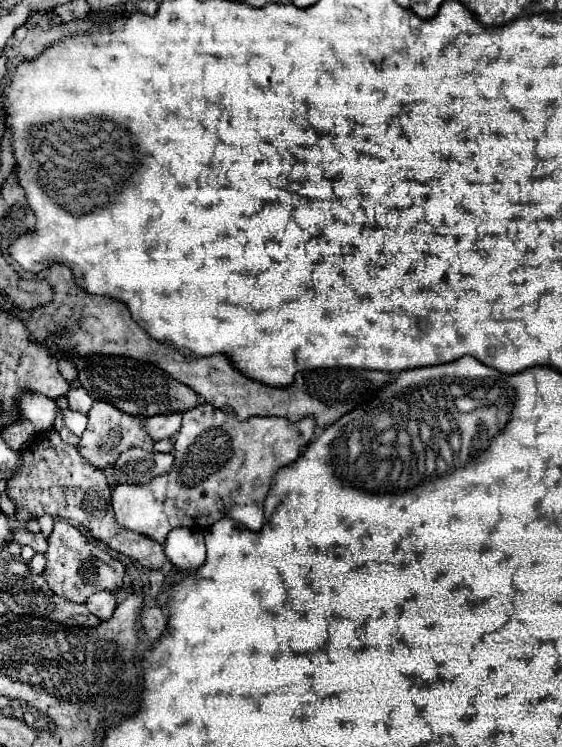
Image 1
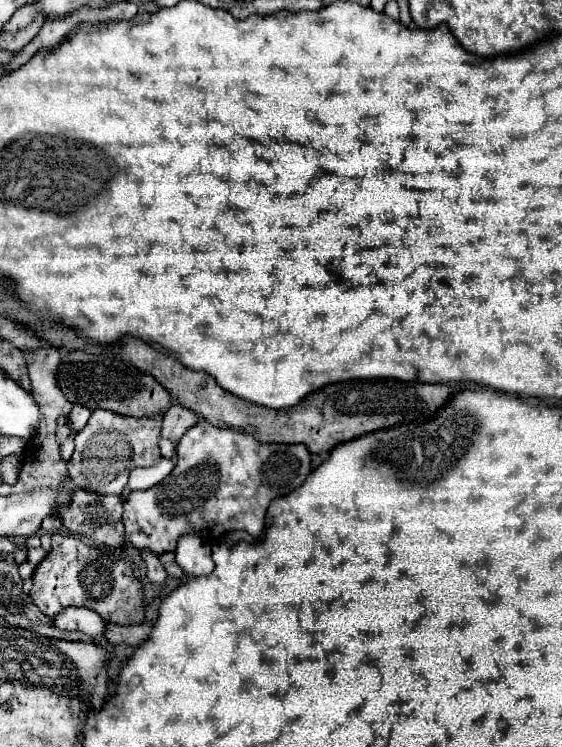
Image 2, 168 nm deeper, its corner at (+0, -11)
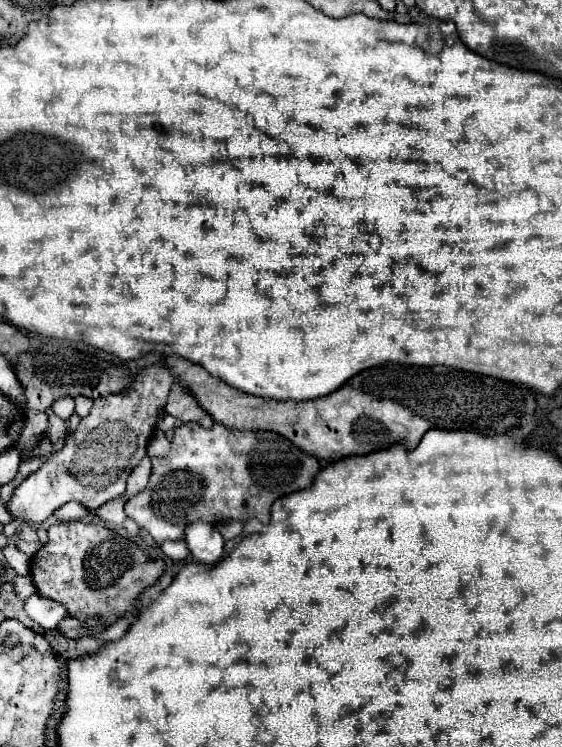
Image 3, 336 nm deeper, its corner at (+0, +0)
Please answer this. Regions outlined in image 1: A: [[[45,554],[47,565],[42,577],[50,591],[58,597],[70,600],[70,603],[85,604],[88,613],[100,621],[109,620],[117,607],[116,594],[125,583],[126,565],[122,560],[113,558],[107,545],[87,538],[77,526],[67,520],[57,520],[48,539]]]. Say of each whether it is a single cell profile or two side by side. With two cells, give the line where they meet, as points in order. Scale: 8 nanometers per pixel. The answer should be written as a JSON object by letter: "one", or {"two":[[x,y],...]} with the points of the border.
{"A":{"two":[[114,593],[105,590],[96,591],[84,603]]}}

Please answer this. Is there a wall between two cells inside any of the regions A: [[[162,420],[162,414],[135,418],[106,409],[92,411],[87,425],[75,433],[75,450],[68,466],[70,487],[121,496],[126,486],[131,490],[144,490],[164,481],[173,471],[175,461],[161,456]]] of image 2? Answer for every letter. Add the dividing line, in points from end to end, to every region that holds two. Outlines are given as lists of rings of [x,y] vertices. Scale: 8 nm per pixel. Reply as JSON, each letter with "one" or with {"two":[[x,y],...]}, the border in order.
{"A":{"two":[[161,456],[154,464],[135,467],[128,474],[126,485]]}}

